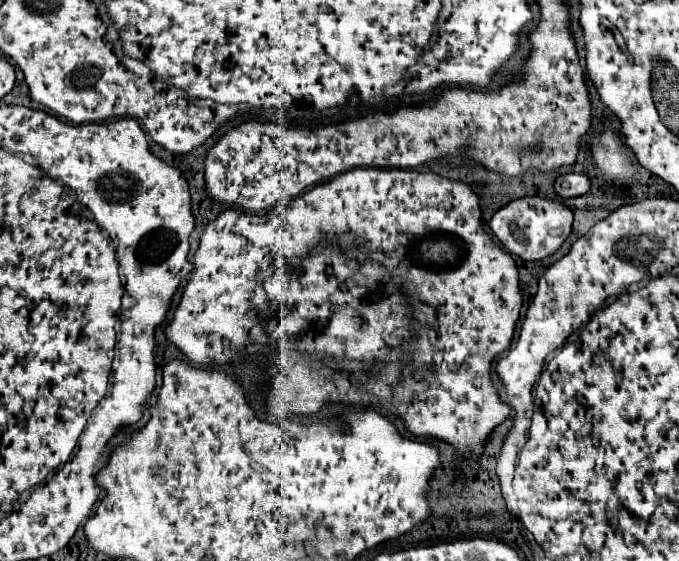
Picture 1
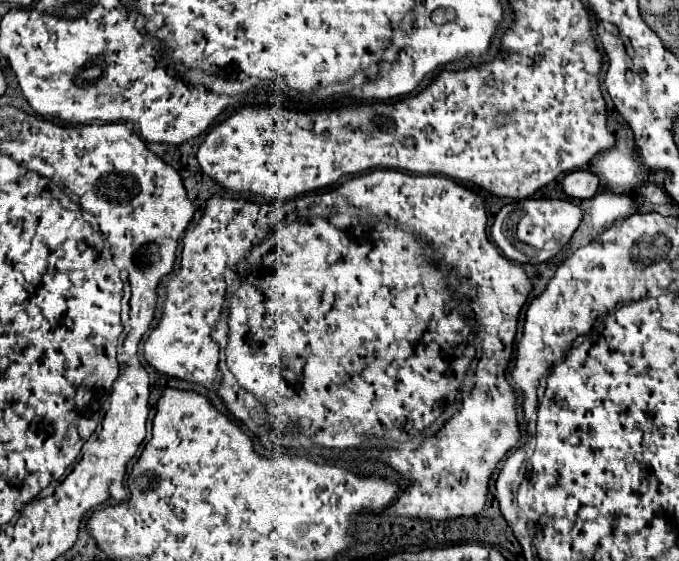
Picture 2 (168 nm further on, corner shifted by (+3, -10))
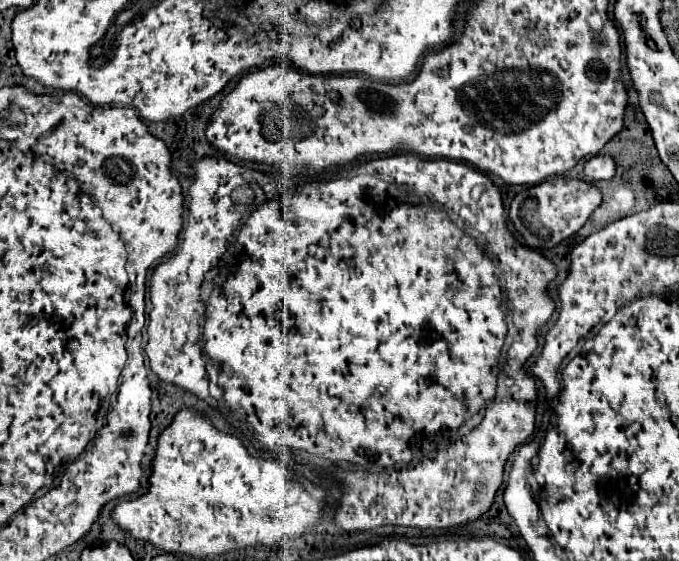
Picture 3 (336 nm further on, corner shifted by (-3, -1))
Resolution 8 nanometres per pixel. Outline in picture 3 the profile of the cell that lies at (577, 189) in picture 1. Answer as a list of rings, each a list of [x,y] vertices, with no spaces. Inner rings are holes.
[[[596,154],[592,156],[586,166],[584,166],[584,174],[588,180],[596,182],[596,180],[610,180],[616,172],[616,164],[612,160],[612,156],[606,154]]]

